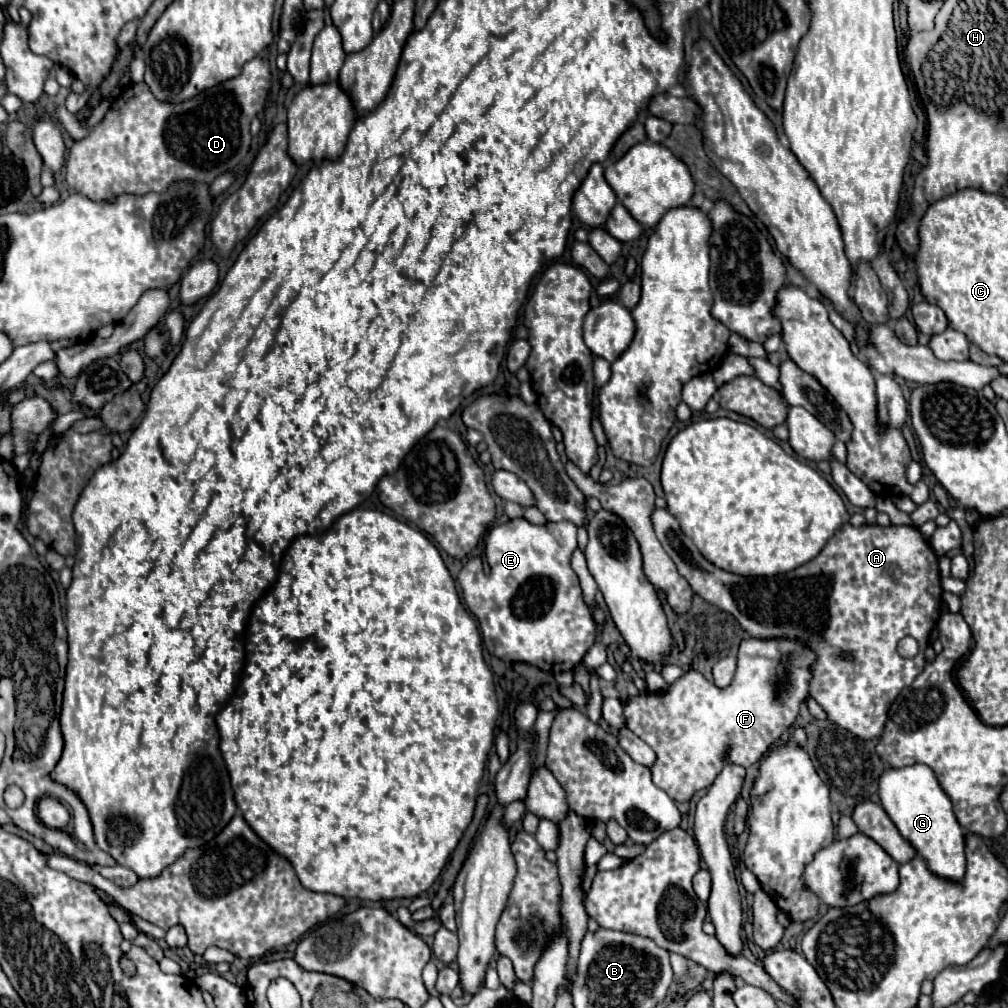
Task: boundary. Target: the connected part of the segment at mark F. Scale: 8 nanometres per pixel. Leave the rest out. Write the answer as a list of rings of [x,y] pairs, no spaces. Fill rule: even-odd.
[[[744,638],[738,650],[738,668],[728,688],[718,690],[700,672],[686,672],[684,678],[676,680],[668,692],[630,696],[624,702],[624,716],[628,728],[642,738],[652,750],[656,750],[656,764],[652,766],[652,780],[672,800],[688,802],[694,792],[712,786],[716,774],[726,762],[738,766],[752,766],[758,762],[794,724],[800,704],[808,698],[808,682],[812,680],[812,662],[816,654],[804,642],[792,642],[790,638]]]

